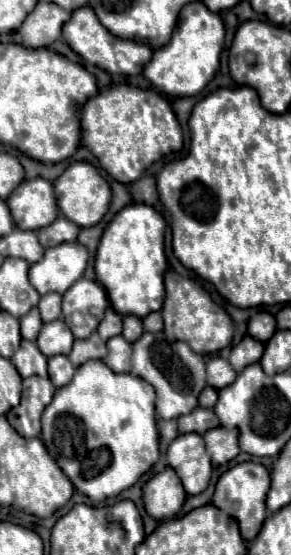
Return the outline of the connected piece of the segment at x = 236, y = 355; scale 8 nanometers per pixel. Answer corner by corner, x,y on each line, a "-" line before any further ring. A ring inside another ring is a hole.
247,334
237,346
233,346
229,362
237,372
241,372
245,366
259,362
261,356
263,356
263,350
265,350
265,346
259,340
253,340
253,336

